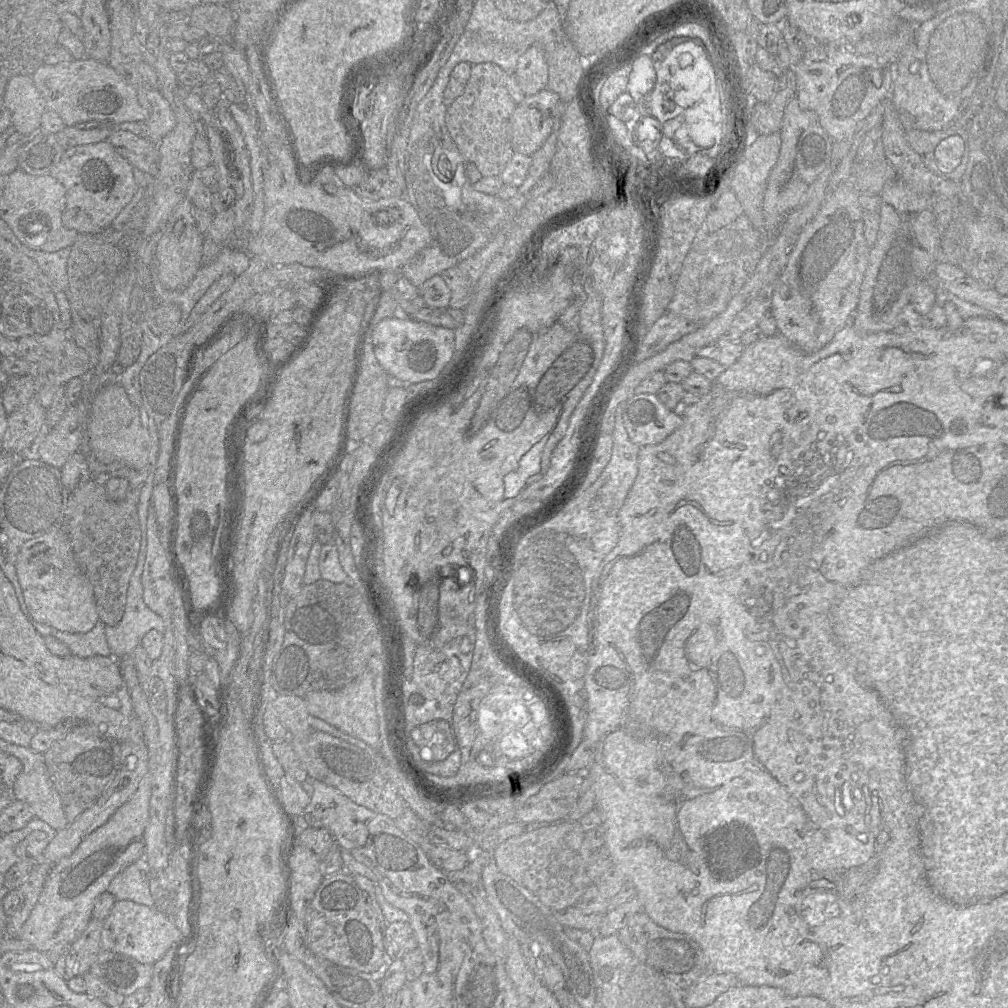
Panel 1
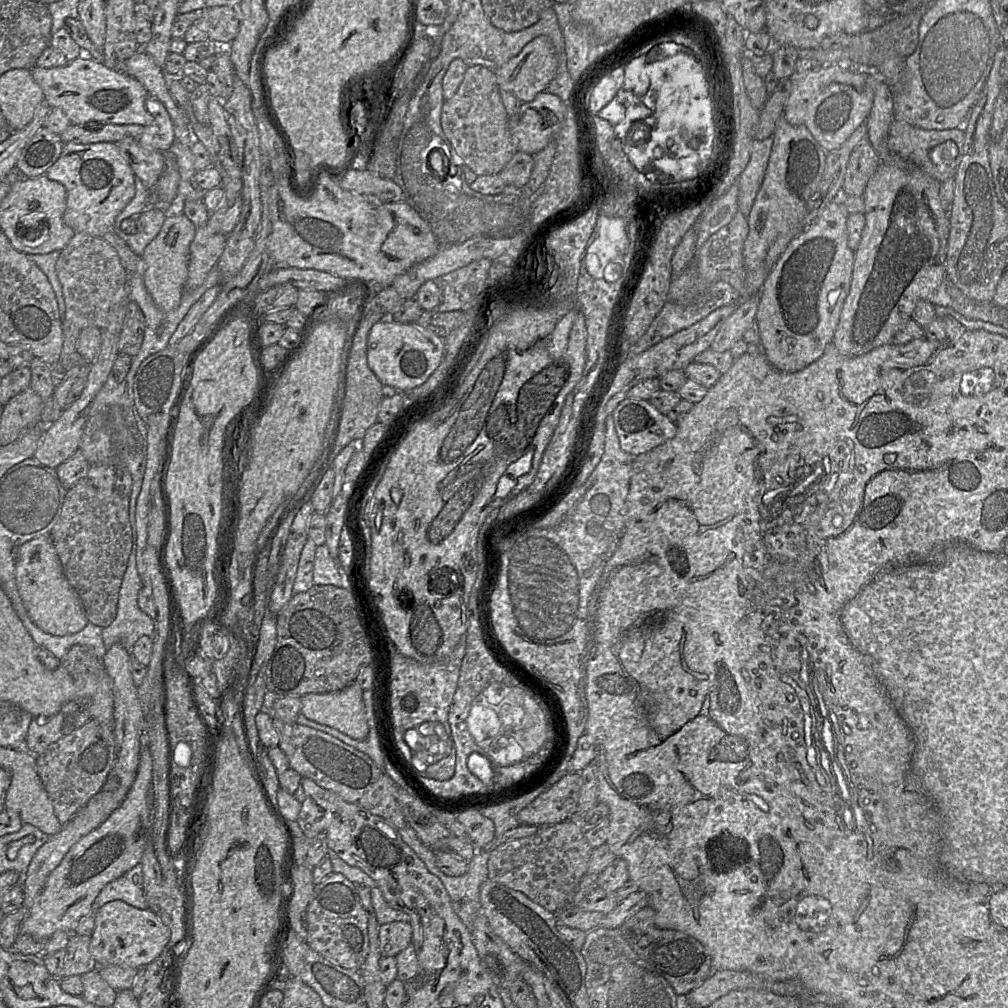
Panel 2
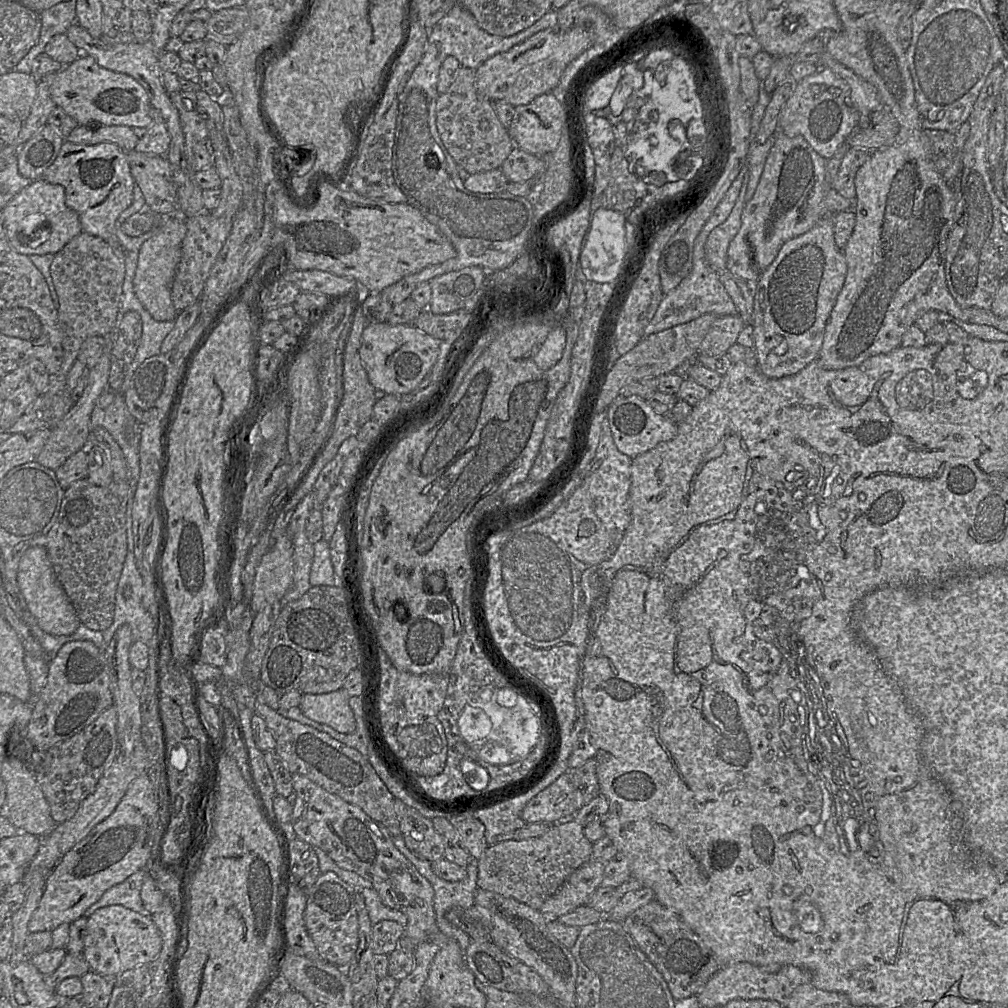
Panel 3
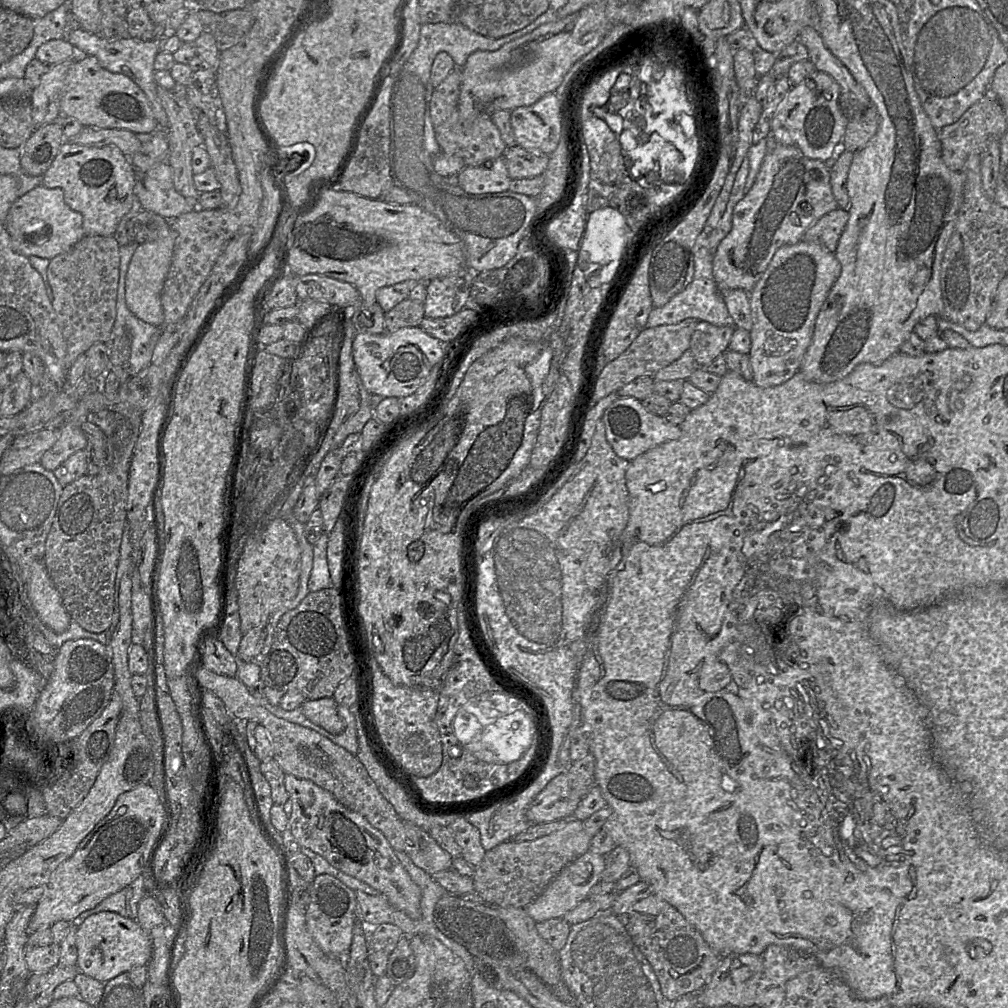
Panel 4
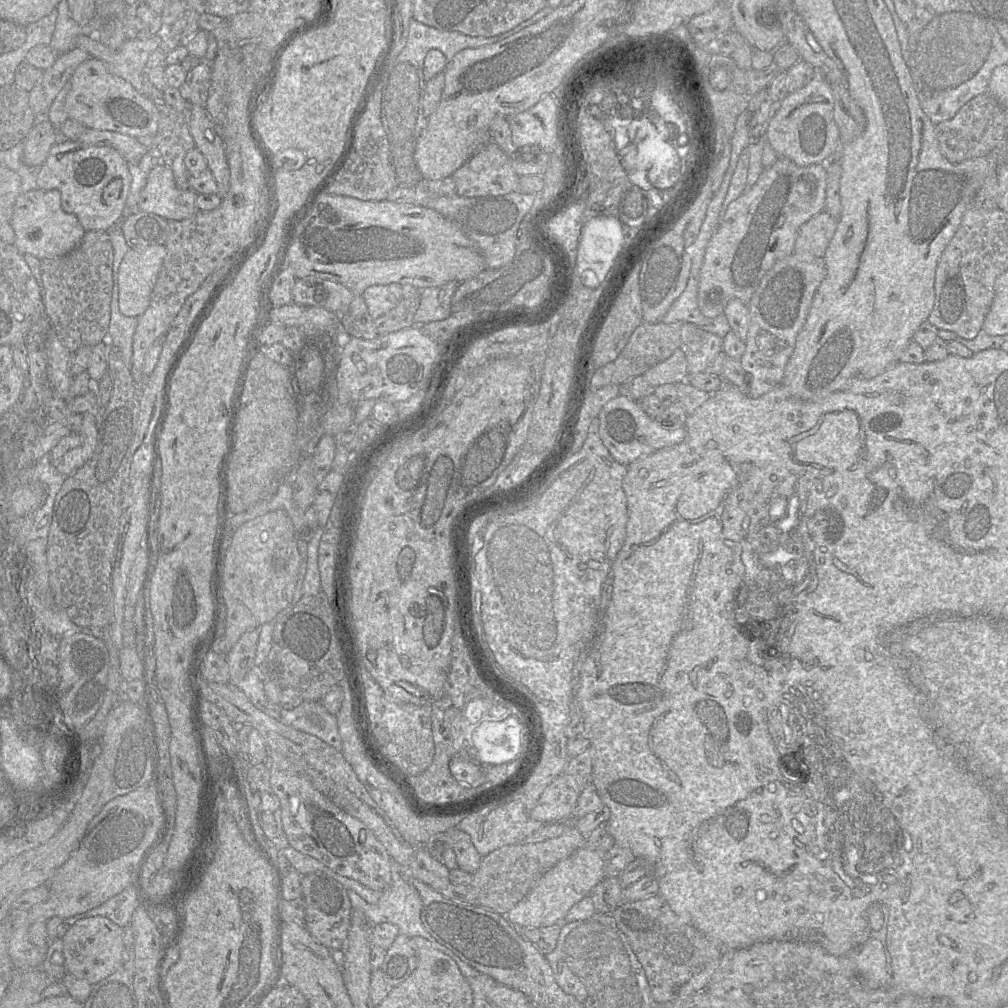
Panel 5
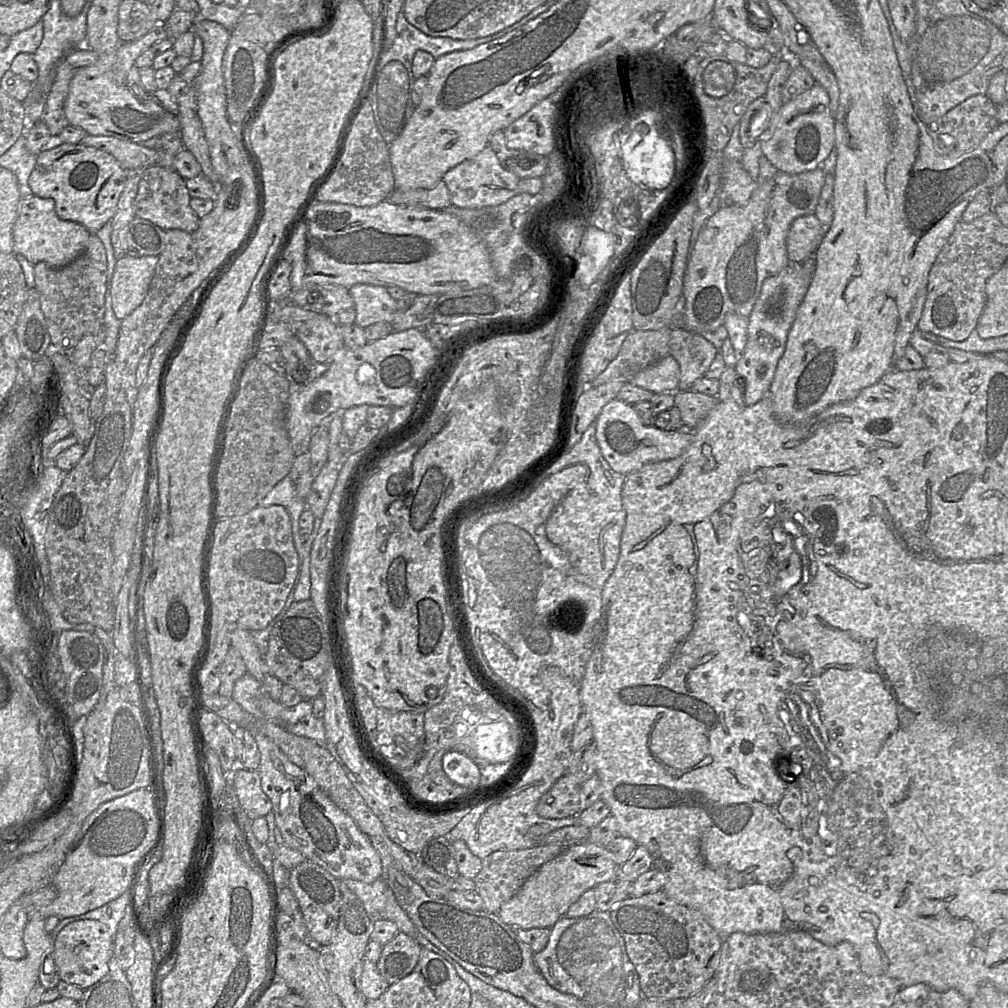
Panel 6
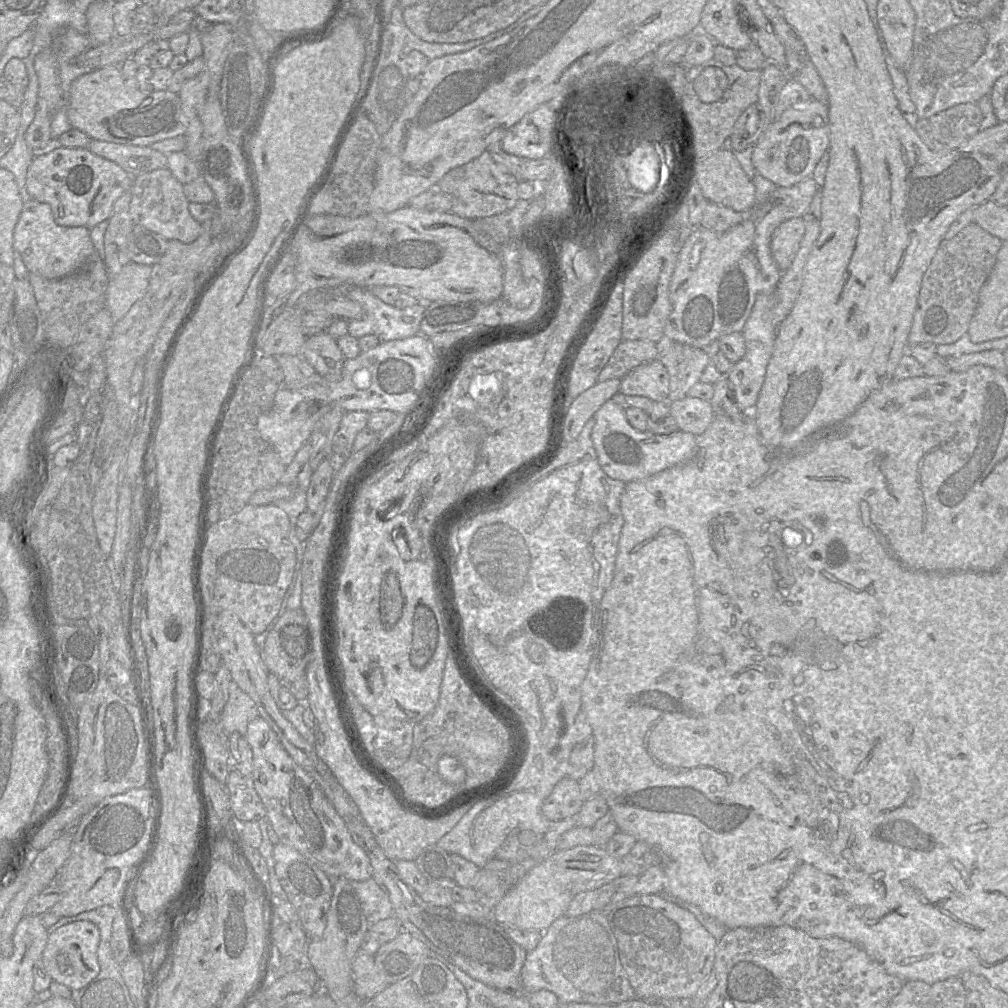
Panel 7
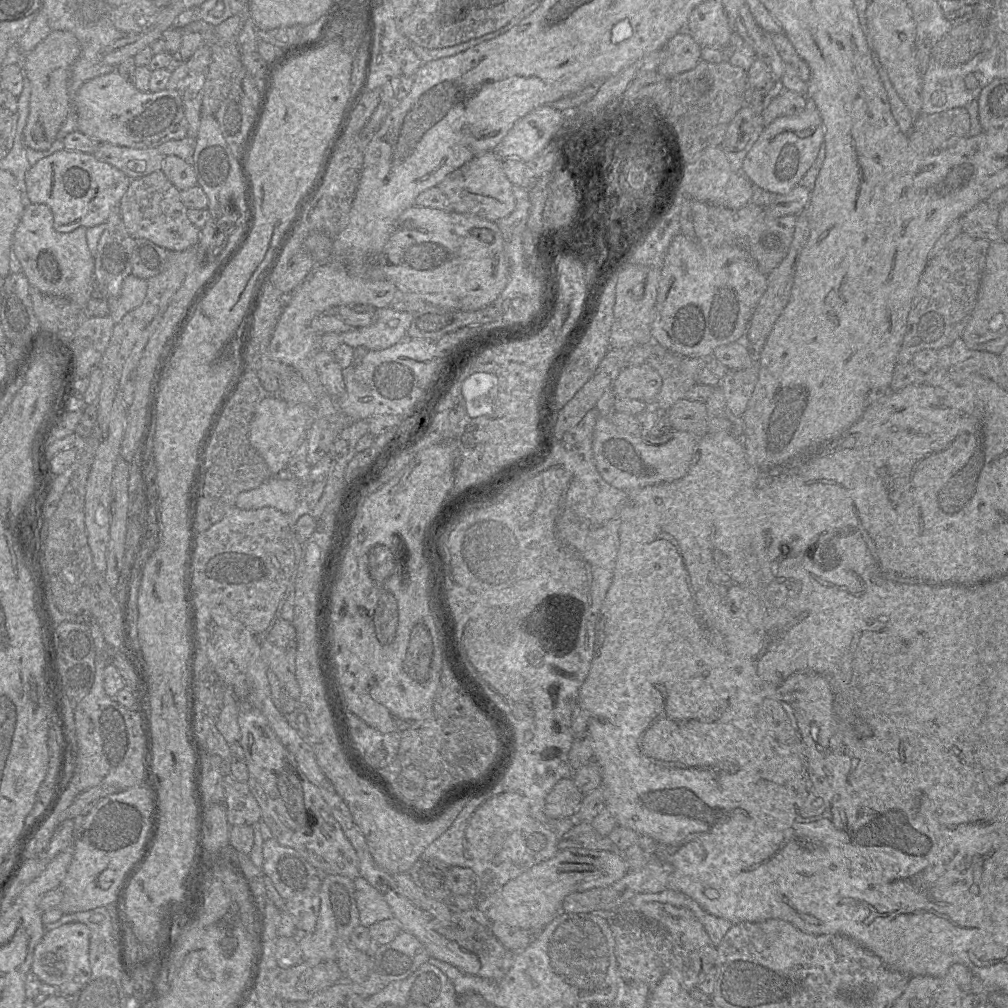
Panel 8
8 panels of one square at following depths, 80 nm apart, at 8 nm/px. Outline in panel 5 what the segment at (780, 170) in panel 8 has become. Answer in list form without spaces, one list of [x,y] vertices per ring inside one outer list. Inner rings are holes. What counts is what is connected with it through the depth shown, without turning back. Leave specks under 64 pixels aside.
[[[817,74],[807,85],[787,95],[766,131],[767,142],[778,157],[787,158],[798,166],[823,164],[840,144],[839,128],[833,117],[834,98],[827,80]]]

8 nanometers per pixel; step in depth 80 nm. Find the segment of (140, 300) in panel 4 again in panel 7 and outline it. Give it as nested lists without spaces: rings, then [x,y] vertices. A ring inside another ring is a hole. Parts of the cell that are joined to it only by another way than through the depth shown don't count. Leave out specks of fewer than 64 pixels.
[[[130,261],[120,273],[110,277],[106,291],[106,308],[110,312],[114,323],[121,321],[131,307],[145,296],[150,283],[151,273],[152,266]]]

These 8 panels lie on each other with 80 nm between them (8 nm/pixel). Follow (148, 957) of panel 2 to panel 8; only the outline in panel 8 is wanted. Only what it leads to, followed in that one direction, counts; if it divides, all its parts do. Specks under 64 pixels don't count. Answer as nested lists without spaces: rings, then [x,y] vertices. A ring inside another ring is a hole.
[[[80,922],[67,923],[51,931],[46,931],[34,949],[30,970],[42,983],[55,986],[62,995],[70,997],[90,978],[89,944],[89,928]]]

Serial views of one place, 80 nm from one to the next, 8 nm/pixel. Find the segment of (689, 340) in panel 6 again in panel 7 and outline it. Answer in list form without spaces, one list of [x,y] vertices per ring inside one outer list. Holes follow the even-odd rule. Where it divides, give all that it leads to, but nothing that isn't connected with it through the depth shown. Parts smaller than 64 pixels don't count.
[[[664,334],[656,342],[656,349],[656,359],[666,367],[669,374],[667,401],[670,403],[684,398],[710,363],[710,355],[703,348],[676,342]]]

